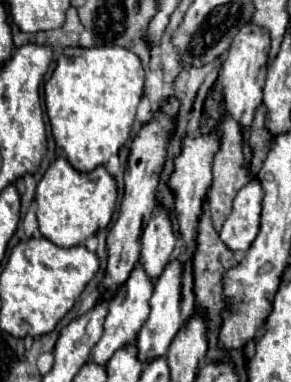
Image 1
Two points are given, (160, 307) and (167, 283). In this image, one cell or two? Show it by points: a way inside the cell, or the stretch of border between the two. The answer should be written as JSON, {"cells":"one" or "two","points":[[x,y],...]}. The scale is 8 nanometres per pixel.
{"cells":"one","points":[[158,306]]}

